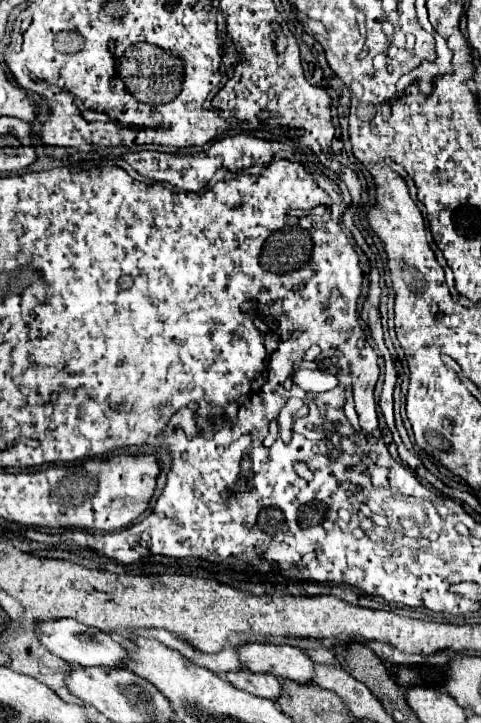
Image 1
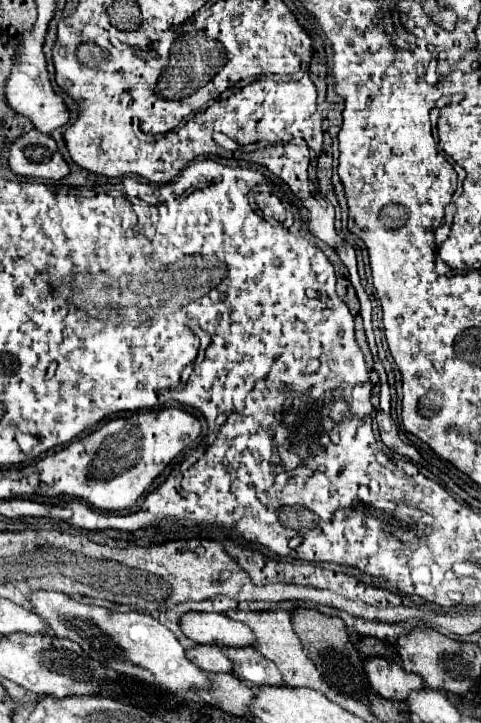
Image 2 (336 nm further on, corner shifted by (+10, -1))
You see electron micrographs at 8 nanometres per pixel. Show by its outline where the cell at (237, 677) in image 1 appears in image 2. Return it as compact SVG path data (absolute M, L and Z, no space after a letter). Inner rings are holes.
M197 645L187 651L187 657L205 673L231 673L233 663L229 657L223 653L223 649L215 645Z

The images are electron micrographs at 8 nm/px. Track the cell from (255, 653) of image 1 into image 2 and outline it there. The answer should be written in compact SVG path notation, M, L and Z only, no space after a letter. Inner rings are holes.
M185 613L179 621L181 631L201 645L225 647L251 647L257 643L255 633L221 613Z

